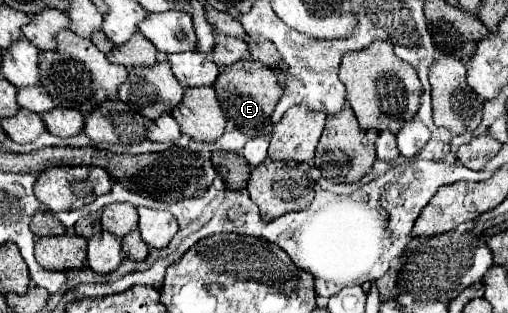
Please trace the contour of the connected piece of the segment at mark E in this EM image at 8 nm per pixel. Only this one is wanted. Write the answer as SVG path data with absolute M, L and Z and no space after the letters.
M245 59L243 63L223 67L219 73L219 81L215 81L215 91L225 117L239 129L235 133L241 133L247 139L269 135L269 131L273 129L271 113L277 101L283 97L283 89L279 87L277 77L269 67L253 59Z

